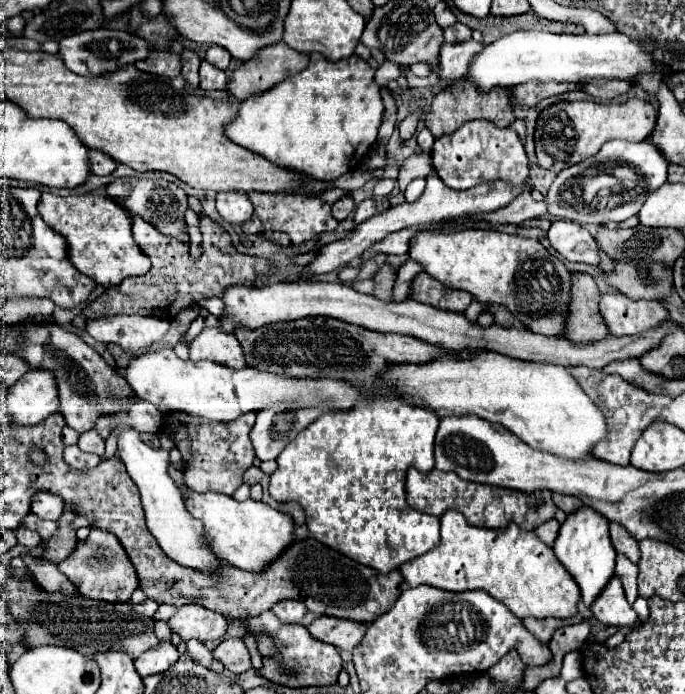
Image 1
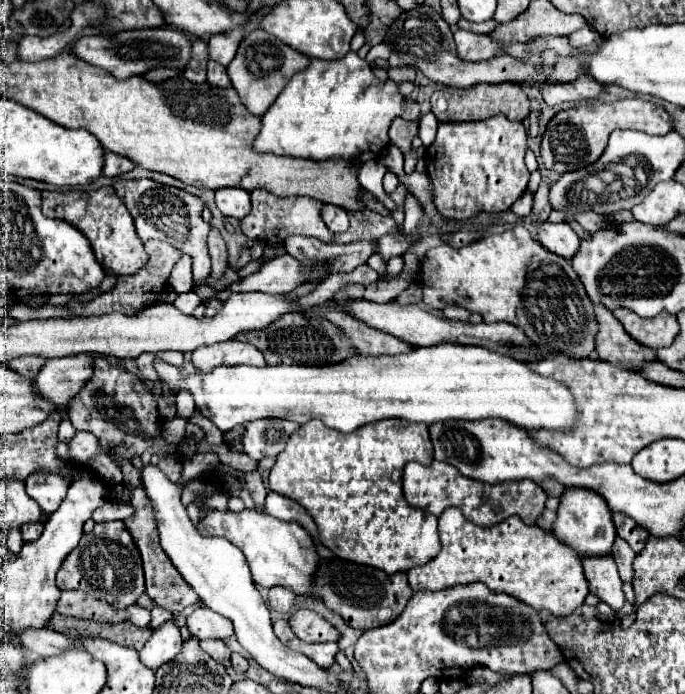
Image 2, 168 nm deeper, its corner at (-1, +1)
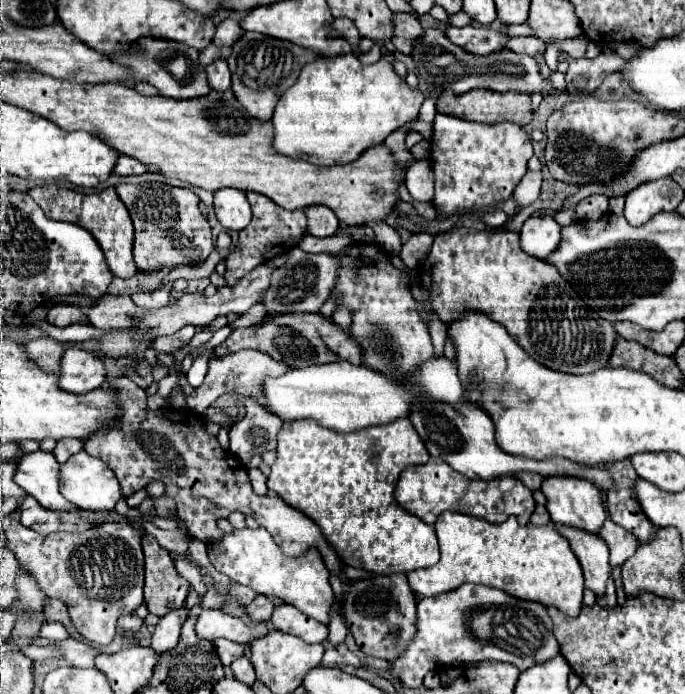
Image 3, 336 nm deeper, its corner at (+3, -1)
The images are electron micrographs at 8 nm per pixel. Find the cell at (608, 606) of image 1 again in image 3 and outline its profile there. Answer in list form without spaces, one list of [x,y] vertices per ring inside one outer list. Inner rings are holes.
[[[556,526],[556,530],[570,542],[572,552],[582,566],[586,588],[596,596],[602,596],[610,578],[608,546],[604,546],[604,540],[598,536],[592,538],[592,534],[584,534],[584,530],[572,530],[570,526]]]

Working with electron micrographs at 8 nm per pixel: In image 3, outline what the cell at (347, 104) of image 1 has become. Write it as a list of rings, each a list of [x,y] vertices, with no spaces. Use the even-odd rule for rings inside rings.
[[[388,52],[382,54],[382,58],[370,66],[360,64],[360,60],[354,54],[342,54],[336,58],[320,56],[312,64],[306,64],[300,72],[300,78],[294,82],[292,88],[288,88],[282,94],[274,110],[272,148],[278,154],[308,160],[310,164],[334,166],[334,164],[354,162],[364,150],[382,144],[390,132],[418,118],[420,104],[424,100],[424,94],[420,90],[408,88],[408,84],[398,78],[392,62],[394,62],[394,54]]]

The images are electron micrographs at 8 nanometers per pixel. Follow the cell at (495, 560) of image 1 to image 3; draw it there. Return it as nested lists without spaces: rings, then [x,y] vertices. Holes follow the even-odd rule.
[[[444,512],[438,516],[434,530],[440,544],[440,562],[432,568],[412,570],[408,574],[410,588],[416,596],[442,594],[472,582],[500,588],[520,600],[556,606],[566,616],[580,614],[584,576],[568,540],[560,536],[552,524],[542,528],[520,526],[516,518],[508,518],[502,524],[490,524],[458,512]]]

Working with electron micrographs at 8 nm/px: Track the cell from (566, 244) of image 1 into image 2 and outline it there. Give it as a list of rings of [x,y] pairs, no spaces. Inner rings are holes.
[[[544,222],[540,228],[538,228],[538,242],[558,254],[558,256],[564,256],[564,258],[572,258],[580,246],[580,238],[578,234],[566,224],[566,222],[560,222],[560,224],[552,224],[552,222]]]

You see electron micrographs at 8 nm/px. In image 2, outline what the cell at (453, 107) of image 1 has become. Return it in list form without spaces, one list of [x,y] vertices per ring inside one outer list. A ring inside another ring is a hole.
[[[478,84],[474,88],[440,88],[432,94],[432,112],[440,122],[468,122],[468,120],[486,120],[496,114],[504,114],[508,120],[522,122],[530,114],[530,100],[518,84],[504,84],[504,86],[490,86]]]

